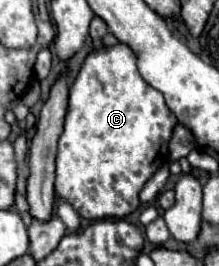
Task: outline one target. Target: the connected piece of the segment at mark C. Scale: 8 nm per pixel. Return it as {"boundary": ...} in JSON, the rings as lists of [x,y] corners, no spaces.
{"boundary":[[[119,43],[115,47],[103,47],[101,51],[93,51],[91,55],[87,55],[81,71],[77,73],[73,85],[71,85],[71,91],[69,91],[69,111],[65,115],[65,129],[63,129],[63,135],[59,139],[59,147],[57,147],[57,179],[55,179],[55,193],[59,199],[67,201],[77,213],[79,217],[83,219],[89,219],[89,221],[99,221],[99,219],[123,219],[127,215],[131,215],[133,211],[139,209],[139,191],[143,189],[143,185],[153,177],[153,173],[163,165],[167,163],[167,145],[169,145],[169,139],[171,139],[171,133],[173,133],[173,127],[177,125],[177,119],[175,115],[169,111],[169,107],[165,105],[165,99],[163,95],[147,85],[143,81],[143,77],[139,75],[137,71],[137,61],[135,61],[135,55],[133,51]]]}

